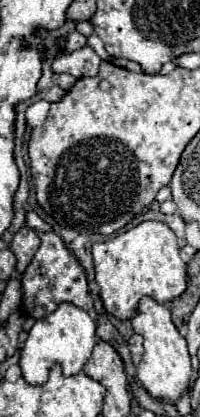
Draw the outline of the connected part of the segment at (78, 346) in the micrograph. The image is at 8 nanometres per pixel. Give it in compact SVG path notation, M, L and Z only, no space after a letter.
M60 303L54 313L38 319L32 325L20 353L22 377L30 385L44 385L48 381L48 373L54 363L62 365L62 371L66 377L76 375L82 371L94 345L96 345L96 323L90 319L90 315L72 303Z

